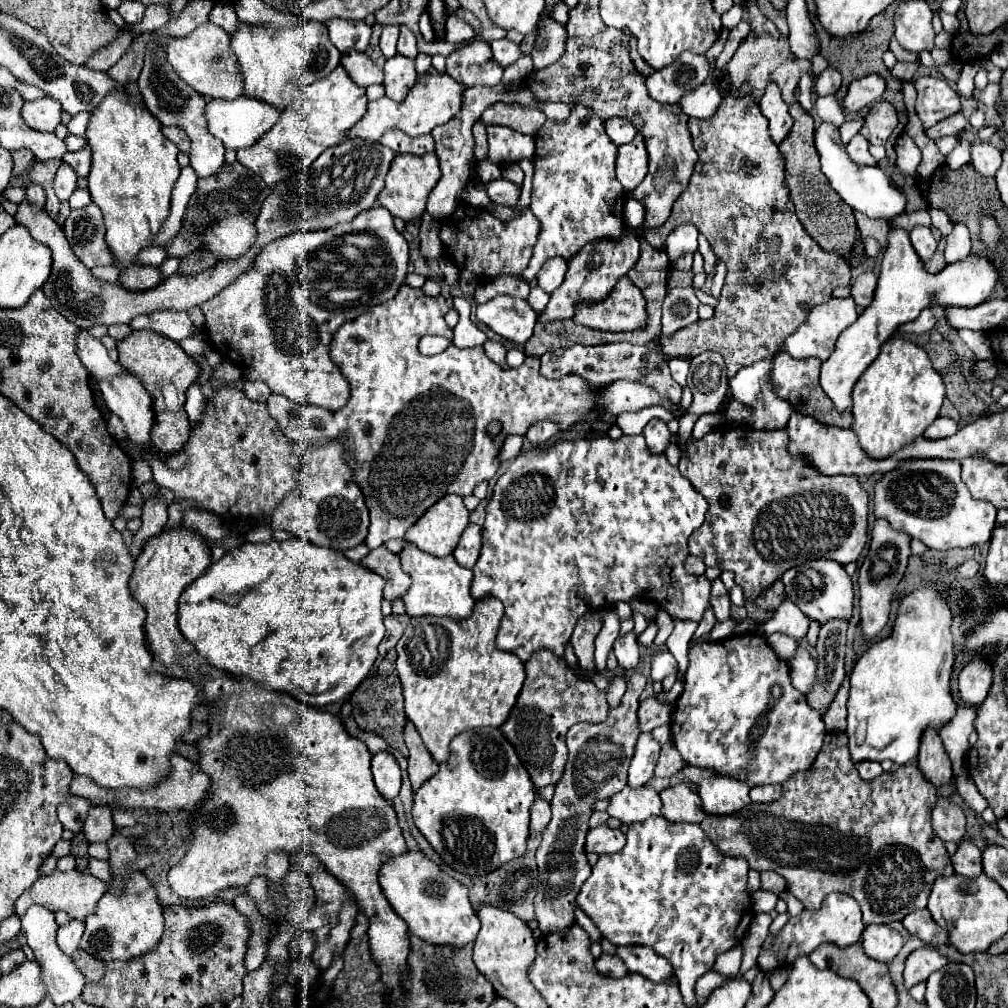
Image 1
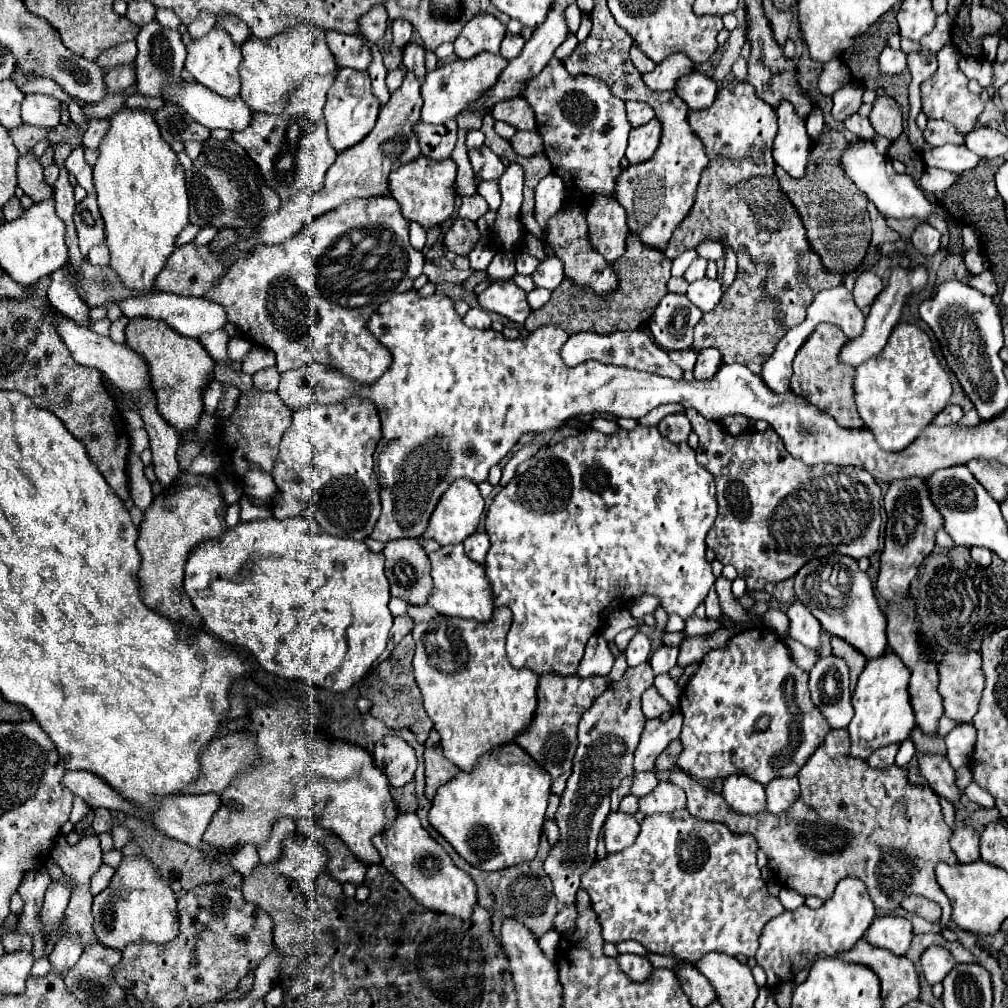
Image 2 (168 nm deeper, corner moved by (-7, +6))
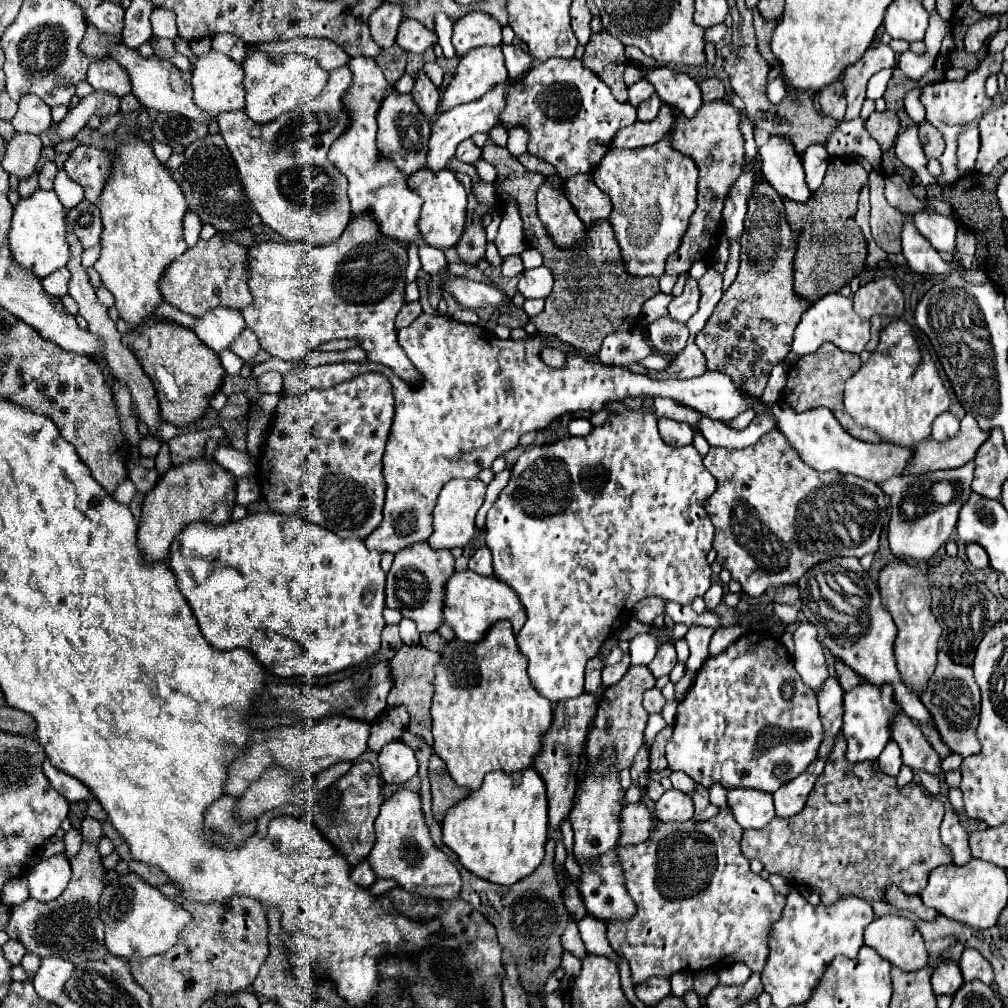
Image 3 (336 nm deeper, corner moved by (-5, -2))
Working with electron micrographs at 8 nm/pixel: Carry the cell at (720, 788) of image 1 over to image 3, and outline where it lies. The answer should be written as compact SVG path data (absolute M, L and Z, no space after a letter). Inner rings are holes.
M734 788L728 792L728 804L742 828L764 828L774 818L772 794Z

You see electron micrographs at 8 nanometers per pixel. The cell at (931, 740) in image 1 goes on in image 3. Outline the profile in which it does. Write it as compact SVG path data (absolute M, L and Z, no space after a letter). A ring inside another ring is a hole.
M890 560L878 576L878 586L882 594L884 608L892 614L898 634L894 640L894 656L898 664L898 672L902 674L902 680L920 696L926 682L930 680L934 666L936 666L936 650L938 650L938 638L940 638L940 624L936 622L936 616L930 610L932 596L930 596L930 584L922 570L916 566L910 566L904 560Z

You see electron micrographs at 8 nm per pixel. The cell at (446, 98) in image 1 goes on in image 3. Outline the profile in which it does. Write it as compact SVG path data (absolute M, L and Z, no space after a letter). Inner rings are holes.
M482 46L472 48L460 58L456 74L442 94L440 114L456 104L472 102L484 96L496 84L508 80L502 46Z

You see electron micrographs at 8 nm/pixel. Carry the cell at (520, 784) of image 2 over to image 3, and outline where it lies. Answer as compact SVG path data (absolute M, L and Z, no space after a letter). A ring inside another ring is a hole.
M526 768L514 774L506 772L486 774L480 790L470 792L466 800L462 800L456 808L450 808L442 824L442 834L444 844L458 854L464 868L468 868L472 874L488 882L500 886L512 886L518 880L530 876L540 866L544 858L544 846L548 840L548 800L546 800L546 786L540 774L534 768Z

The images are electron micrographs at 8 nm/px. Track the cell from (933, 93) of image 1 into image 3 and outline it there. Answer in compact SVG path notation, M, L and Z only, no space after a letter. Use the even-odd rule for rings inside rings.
M990 54L976 72L970 72L964 80L942 80L942 82L930 82L926 86L922 86L920 90L920 102L924 104L926 108L926 120L936 128L940 130L940 134L944 136L946 140L946 150L940 158L940 164L944 168L944 174L938 176L938 184L954 184L958 180L958 172L956 172L956 138L958 134L970 124L970 122L976 122L990 106L992 106L992 98L986 96L984 92L984 82L990 74L998 74L1000 68L1002 68L1002 54Z

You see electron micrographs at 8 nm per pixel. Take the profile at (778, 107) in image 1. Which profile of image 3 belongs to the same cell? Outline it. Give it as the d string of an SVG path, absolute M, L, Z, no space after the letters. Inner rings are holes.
M772 136L766 144L758 146L758 156L764 178L782 198L794 202L806 202L810 198L800 156L786 138Z

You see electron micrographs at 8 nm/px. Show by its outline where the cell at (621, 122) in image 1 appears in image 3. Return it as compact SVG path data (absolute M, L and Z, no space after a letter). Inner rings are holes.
M658 94L650 96L650 100L644 100L644 102L636 108L636 112L638 112L638 120L642 120L642 122L650 122L650 120L654 120L656 114L658 114L658 110L660 110L660 106L662 106L662 102L660 102Z

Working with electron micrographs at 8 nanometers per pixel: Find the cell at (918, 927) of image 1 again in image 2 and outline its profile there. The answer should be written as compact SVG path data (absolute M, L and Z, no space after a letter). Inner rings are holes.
M908 896L902 902L902 908L908 910L910 914L916 914L916 916L928 920L928 922L938 922L942 916L942 908L938 904L934 904L932 900L922 898L922 896Z

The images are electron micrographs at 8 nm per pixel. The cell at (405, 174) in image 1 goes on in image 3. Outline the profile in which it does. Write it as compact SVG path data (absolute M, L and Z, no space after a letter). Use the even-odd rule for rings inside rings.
M422 168L420 172L414 172L408 178L408 186L422 196L424 206L422 206L422 216L418 222L420 234L424 238L424 242L428 246L440 248L440 250L450 250L458 244L458 240L462 238L464 232L464 224L466 224L466 206L468 206L468 194L464 190L464 186L456 180L454 172L450 170L442 170L442 172L430 172L426 168Z

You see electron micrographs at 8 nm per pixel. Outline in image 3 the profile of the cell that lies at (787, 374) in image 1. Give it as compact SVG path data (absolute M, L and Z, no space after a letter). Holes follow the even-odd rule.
M822 344L816 352L802 356L796 364L790 366L788 370L788 382L786 388L782 392L782 400L794 410L794 412L802 412L808 408L818 408L818 406L826 406L832 410L832 414L838 418L838 422L842 424L842 428L846 432L850 432L854 438L864 440L864 442L878 442L880 436L876 432L870 432L870 428L864 426L850 426L852 418L844 412L844 404L842 404L842 392L844 392L844 382L854 376L860 370L862 362L858 354L848 354L842 352L840 348L836 348L834 344Z

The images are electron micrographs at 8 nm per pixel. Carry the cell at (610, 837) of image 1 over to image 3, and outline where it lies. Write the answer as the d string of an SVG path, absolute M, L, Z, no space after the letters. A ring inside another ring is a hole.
M628 804L622 810L622 836L620 836L620 846L632 846L648 840L650 828L654 824L652 810L642 804Z

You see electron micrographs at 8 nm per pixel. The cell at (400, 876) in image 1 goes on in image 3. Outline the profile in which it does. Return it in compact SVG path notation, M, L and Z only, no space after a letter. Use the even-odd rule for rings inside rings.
M400 788L394 796L384 800L376 818L376 844L370 852L370 864L378 878L394 878L408 892L442 900L456 900L460 894L460 872L450 858L434 846L424 822L420 794L410 788Z

